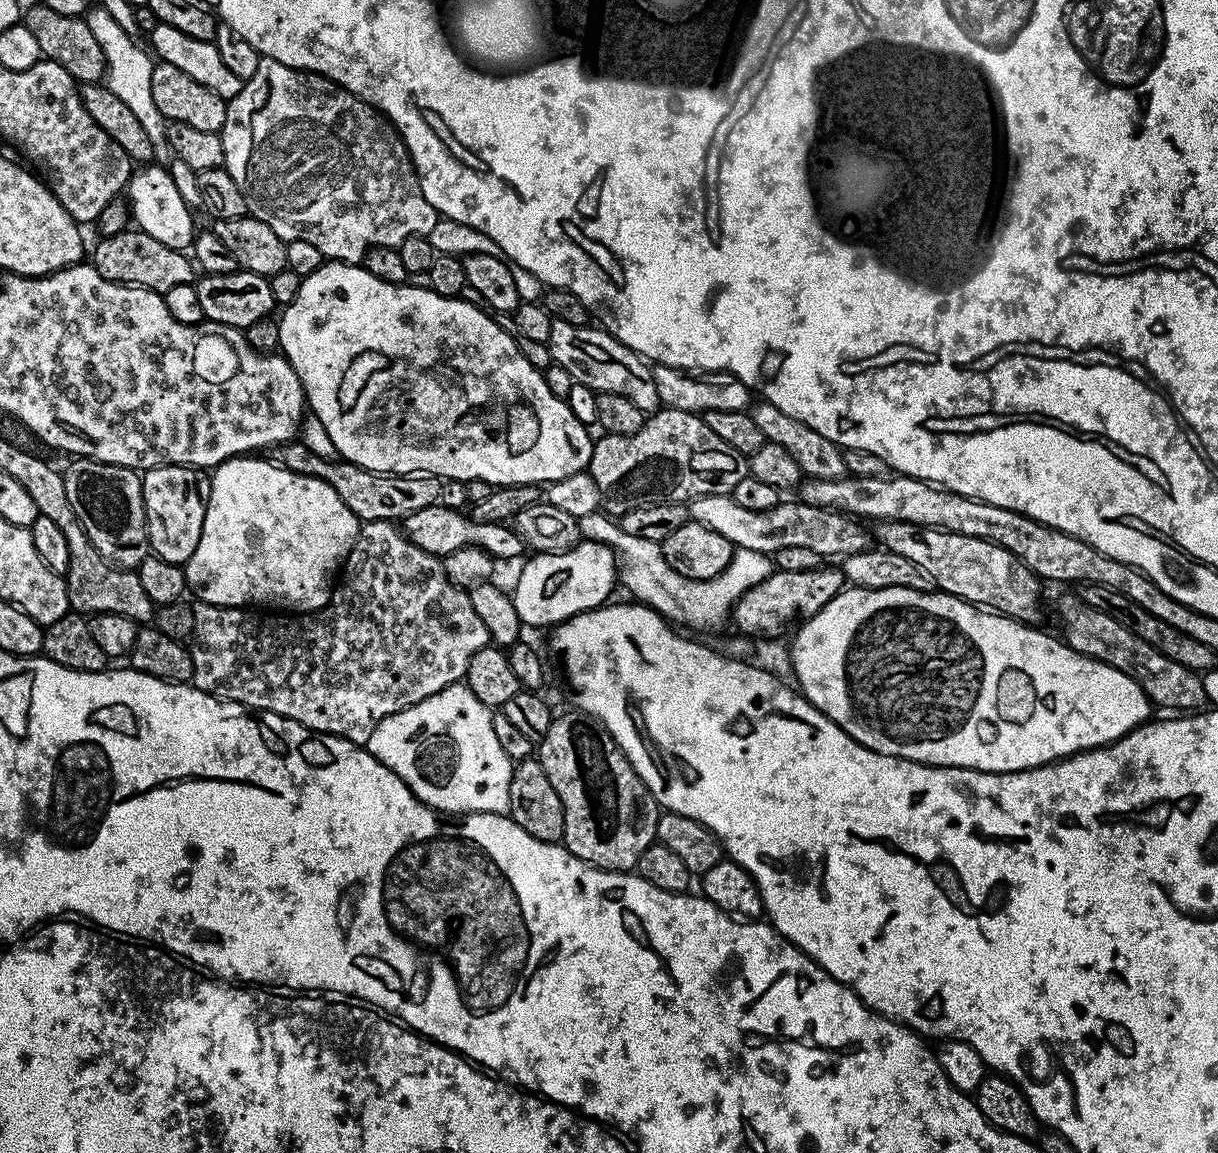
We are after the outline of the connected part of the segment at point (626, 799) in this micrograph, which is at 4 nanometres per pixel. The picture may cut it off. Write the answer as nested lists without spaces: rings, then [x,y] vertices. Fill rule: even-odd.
[[[579,710],[571,711],[553,719],[550,730],[546,730],[546,738],[542,738],[538,745],[538,759],[542,770],[546,770],[550,786],[554,786],[558,798],[562,798],[562,843],[570,850],[570,854],[593,864],[595,868],[604,868],[607,872],[632,872],[638,858],[642,858],[642,850],[656,843],[656,827],[662,809],[604,725],[595,716],[587,716]]]

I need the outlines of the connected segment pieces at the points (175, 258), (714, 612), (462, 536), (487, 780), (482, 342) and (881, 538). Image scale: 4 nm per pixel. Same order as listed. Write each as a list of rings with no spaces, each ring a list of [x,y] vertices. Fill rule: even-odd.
[[[125,230],[97,241],[96,249],[93,252],[91,249],[90,252],[90,263],[98,270],[98,274],[102,274],[102,278],[110,282],[131,284],[133,288],[149,288],[150,291],[161,294],[168,292],[170,286],[193,283],[193,261],[183,251],[163,245],[150,234],[139,230]]]
[[[597,510],[590,514],[578,517],[580,522],[580,535],[586,540],[596,540],[611,548],[618,561],[618,580],[621,585],[632,591],[633,601],[646,604],[656,611],[659,616],[673,625],[685,624],[688,628],[697,628],[700,632],[708,632],[711,628],[720,628],[729,623],[732,608],[758,582],[762,582],[774,571],[774,560],[771,555],[758,550],[736,548],[735,560],[722,574],[705,580],[682,578],[678,570],[666,562],[660,545],[650,542],[650,538],[638,538],[635,534],[626,534],[613,517]]]
[[[437,503],[422,510],[414,510],[414,514],[405,516],[402,521],[402,531],[410,542],[414,542],[414,546],[441,558],[454,554],[454,550],[482,548],[497,561],[516,559],[519,561],[525,555],[523,552],[526,552],[524,539],[516,533],[515,527],[507,523],[474,522],[471,515],[454,508],[444,508]]]
[[[457,682],[438,690],[430,698],[418,702],[401,712],[390,714],[378,722],[374,734],[370,734],[367,745],[368,753],[378,762],[382,762],[423,804],[428,804],[441,814],[467,814],[469,812],[498,812],[509,811],[510,778],[514,762],[502,750],[498,738],[494,734],[492,712],[468,689],[467,684]]]
[[[326,262],[318,270],[314,270],[314,274],[303,277],[300,282],[300,289],[294,298],[294,302],[290,302],[283,309],[282,314],[279,313],[278,319],[280,322],[280,347],[279,351],[282,353],[285,360],[290,362],[290,366],[294,370],[294,374],[298,374],[298,378],[304,387],[304,398],[307,407],[316,415],[316,420],[319,427],[330,438],[330,442],[334,442],[337,453],[347,463],[357,464],[359,468],[365,468],[371,472],[382,472],[385,474],[427,474],[430,476],[438,476],[444,480],[485,480],[490,482],[493,486],[507,486],[509,484],[531,484],[533,482],[551,482],[553,480],[561,480],[575,472],[585,471],[586,465],[590,462],[592,457],[592,446],[594,443],[594,436],[591,436],[589,429],[578,418],[574,418],[574,414],[570,410],[567,399],[555,396],[550,390],[550,386],[546,386],[544,381],[544,374],[541,369],[530,366],[530,362],[526,362],[526,358],[522,354],[522,350],[518,350],[516,345],[516,336],[512,332],[502,330],[502,326],[498,326],[498,322],[492,320],[491,315],[484,308],[474,306],[471,302],[463,298],[454,296],[443,296],[437,292],[433,292],[427,286],[421,288],[412,288],[411,283],[406,284],[391,284],[390,282],[382,282],[382,278],[374,278],[374,274],[370,274],[360,264],[342,264],[339,262]]]
[[[882,520],[875,528],[874,540],[879,547],[902,554],[902,558],[910,558],[910,562],[923,570],[939,591],[1029,626],[1037,623],[1042,581],[1017,556],[1010,554],[1010,550],[982,538],[941,532],[939,528],[920,528],[910,522]]]

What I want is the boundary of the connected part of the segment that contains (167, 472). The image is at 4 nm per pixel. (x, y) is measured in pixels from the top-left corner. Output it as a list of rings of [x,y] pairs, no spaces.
[[[165,464],[162,468],[147,469],[142,483],[151,551],[166,558],[166,562],[187,564],[190,554],[194,554],[198,547],[198,538],[202,538],[202,522],[206,514],[206,500],[202,494],[208,491],[209,477],[198,468]]]

